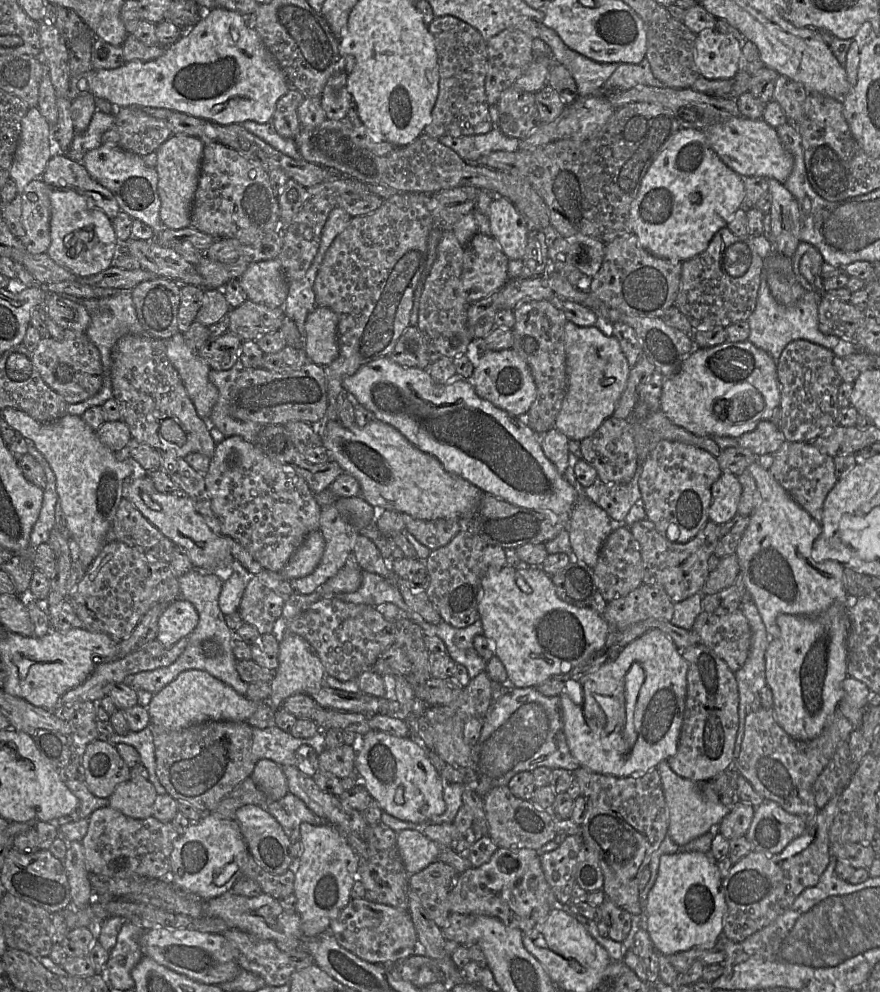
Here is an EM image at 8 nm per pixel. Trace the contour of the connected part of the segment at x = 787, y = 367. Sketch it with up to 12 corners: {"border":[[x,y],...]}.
{"border":[[790,342],[777,361],[780,430],[812,442],[836,426],[832,350]]}

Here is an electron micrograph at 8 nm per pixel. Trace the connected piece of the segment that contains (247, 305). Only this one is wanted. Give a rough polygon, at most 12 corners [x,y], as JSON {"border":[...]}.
{"border":[[247,299],[231,309],[229,332],[243,342],[278,331],[285,314]]}

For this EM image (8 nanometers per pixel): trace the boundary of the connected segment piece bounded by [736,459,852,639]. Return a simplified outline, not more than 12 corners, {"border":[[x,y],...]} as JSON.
{"border":[[758,459],[737,546],[771,639],[779,614],[850,606],[844,566],[815,561],[821,525]]}

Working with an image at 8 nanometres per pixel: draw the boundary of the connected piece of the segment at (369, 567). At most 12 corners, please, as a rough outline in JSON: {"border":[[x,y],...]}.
{"border":[[362,534],[355,537],[352,559],[363,571],[388,577],[394,559],[384,559]]}

